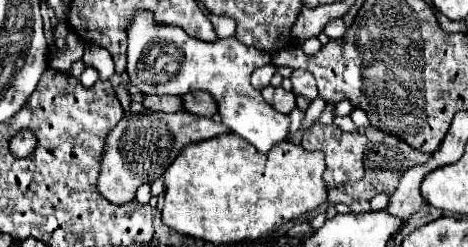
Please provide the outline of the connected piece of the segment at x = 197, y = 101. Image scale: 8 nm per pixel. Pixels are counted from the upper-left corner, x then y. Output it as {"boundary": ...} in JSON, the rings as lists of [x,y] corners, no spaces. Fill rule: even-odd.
{"boundary":[[[204,91],[186,93],[186,95],[182,95],[182,109],[192,115],[200,115],[200,117],[210,119],[216,113],[216,101],[212,99],[212,95],[208,95]]]}

